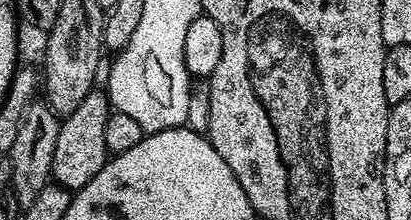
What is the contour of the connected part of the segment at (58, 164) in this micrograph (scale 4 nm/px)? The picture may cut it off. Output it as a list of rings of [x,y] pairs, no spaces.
[[[94,89],[79,101],[75,113],[64,116],[60,120],[58,136],[55,140],[52,182],[65,187],[70,193],[76,193],[103,169],[106,159],[110,158],[107,149],[106,130],[107,117],[111,113],[108,94],[104,90]]]

